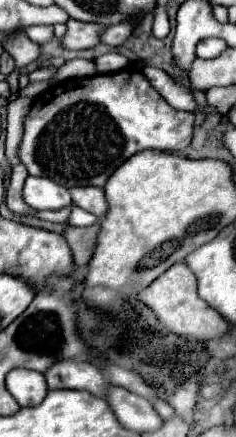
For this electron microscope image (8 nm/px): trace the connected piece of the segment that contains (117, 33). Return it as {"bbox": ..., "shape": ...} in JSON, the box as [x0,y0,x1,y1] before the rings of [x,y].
{"bbox":[101,20,135,46],"shape":[[[132,20],[109,26],[109,28],[103,28],[101,42],[109,44],[109,46],[121,46],[131,36],[134,28],[135,24],[133,24]]]}

